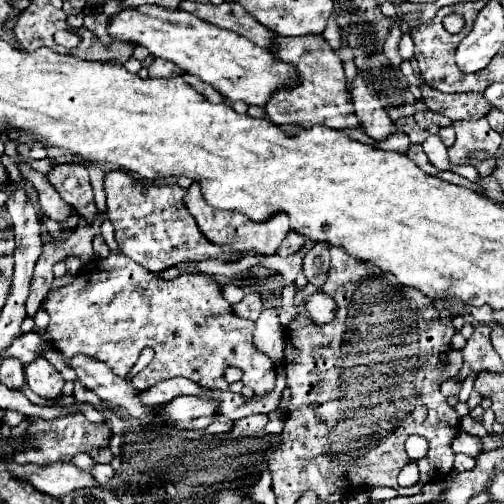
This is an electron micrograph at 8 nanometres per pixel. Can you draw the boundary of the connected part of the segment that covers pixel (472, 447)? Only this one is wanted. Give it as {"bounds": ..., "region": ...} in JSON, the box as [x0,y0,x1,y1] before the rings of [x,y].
{"bounds":[452,433,482,457],"region":[[[458,433],[458,437],[452,441],[452,451],[454,453],[466,453],[470,457],[478,457],[482,453],[480,441],[468,433]]]}

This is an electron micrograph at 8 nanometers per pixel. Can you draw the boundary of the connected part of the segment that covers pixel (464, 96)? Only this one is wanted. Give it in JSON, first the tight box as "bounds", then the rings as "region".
{"bounds":[422,89,490,119],"region":[[[422,89],[422,99],[428,109],[456,119],[478,119],[490,111],[490,103],[482,93],[442,93],[436,89]]]}

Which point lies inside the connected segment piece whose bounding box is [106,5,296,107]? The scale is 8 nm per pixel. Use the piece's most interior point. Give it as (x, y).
(239, 69)

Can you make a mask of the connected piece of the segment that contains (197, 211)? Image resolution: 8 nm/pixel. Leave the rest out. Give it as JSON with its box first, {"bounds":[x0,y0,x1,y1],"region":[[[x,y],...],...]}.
{"bounds":[184,181,290,255],"region":[[[194,181],[188,191],[186,191],[186,197],[184,197],[184,203],[188,205],[188,211],[192,213],[192,217],[196,219],[200,231],[212,241],[212,243],[218,243],[218,245],[230,245],[242,253],[246,251],[254,251],[254,253],[262,253],[262,255],[272,255],[278,245],[282,243],[282,239],[288,235],[290,231],[290,223],[284,223],[280,227],[280,213],[268,217],[266,221],[252,221],[250,217],[238,213],[238,211],[222,211],[222,209],[212,209],[206,201],[204,201],[204,195],[202,195],[202,189],[198,185],[198,181]]]}

